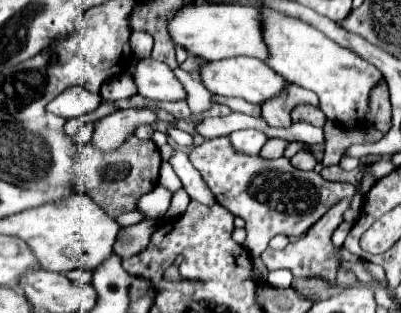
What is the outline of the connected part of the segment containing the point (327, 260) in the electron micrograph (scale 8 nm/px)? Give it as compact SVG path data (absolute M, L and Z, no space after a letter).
M351 199L339 201L335 207L331 207L331 209L307 231L307 235L305 235L303 239L299 239L299 241L295 241L295 243L289 243L285 249L281 249L281 251L265 249L265 251L261 253L261 259L263 259L265 267L267 267L269 271L287 267L287 269L293 271L293 277L313 277L313 275L319 275L319 277L325 277L325 279L333 281L333 279L335 279L335 273L337 273L337 269L339 269L339 265L337 265L337 263L339 263L339 257L337 257L335 251L333 251L331 233L333 233L333 231L337 229L337 225L343 221L341 217L343 217L345 209L349 207L349 203L351 203Z

